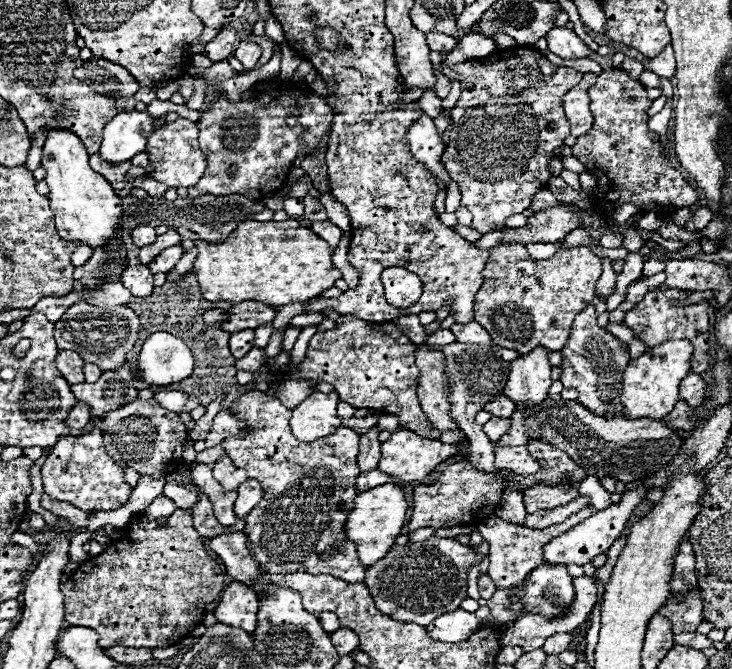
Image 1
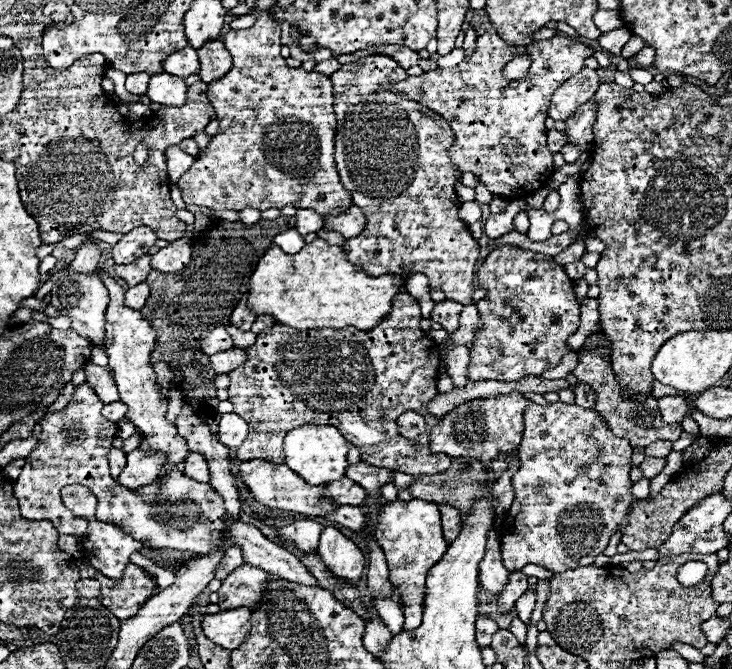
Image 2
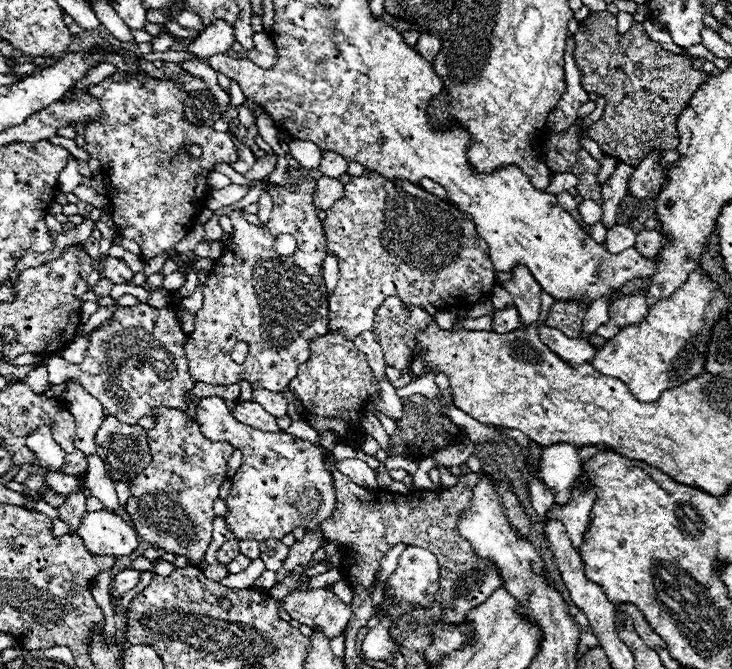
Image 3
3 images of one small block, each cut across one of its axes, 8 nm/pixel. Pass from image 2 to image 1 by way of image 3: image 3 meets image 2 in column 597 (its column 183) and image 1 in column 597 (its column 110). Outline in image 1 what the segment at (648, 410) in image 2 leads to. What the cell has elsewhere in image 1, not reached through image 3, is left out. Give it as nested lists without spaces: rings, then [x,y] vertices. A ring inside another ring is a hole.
[[[588,304],[574,320],[572,334],[568,344],[562,348],[562,374],[560,380],[564,388],[578,390],[578,404],[594,412],[596,416],[606,416],[608,412],[620,416],[622,404],[622,372],[630,364],[630,352],[624,348],[624,344],[614,338],[610,332],[598,326],[596,322],[596,308]]]

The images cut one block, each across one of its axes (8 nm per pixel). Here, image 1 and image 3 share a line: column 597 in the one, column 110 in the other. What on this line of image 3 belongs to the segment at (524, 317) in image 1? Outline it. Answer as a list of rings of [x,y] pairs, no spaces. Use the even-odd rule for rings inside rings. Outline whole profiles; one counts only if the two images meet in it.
[[[100,256],[98,272],[112,284],[132,284],[134,278],[134,272],[126,266],[126,262],[122,258],[112,258],[112,256]]]

